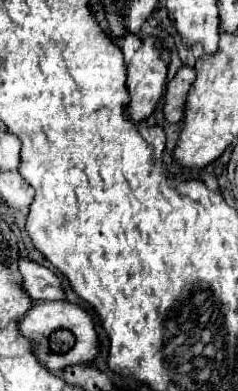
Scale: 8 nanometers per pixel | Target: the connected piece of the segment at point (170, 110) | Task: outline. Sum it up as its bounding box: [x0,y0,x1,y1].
[162,64,194,122]

